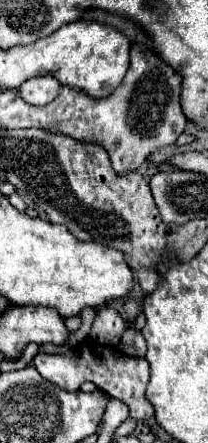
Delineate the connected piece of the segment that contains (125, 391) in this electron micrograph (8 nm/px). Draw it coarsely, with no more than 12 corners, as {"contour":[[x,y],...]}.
{"contour":[[83,343],[73,357],[37,353],[33,365],[65,391],[85,381],[147,421],[149,363]]}

